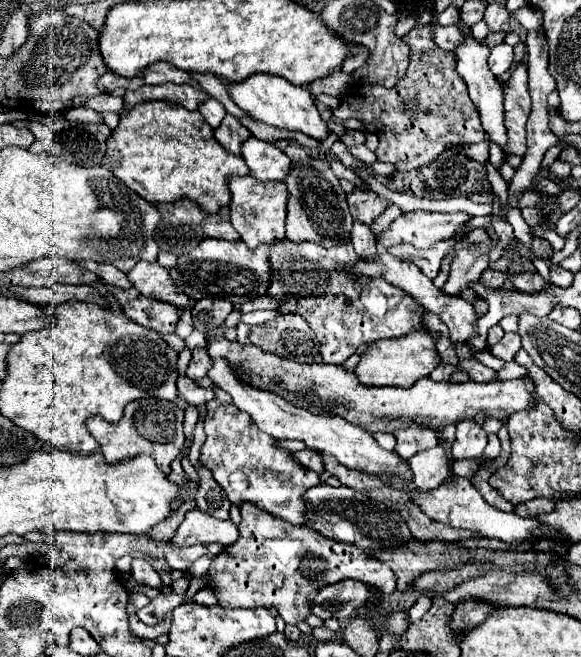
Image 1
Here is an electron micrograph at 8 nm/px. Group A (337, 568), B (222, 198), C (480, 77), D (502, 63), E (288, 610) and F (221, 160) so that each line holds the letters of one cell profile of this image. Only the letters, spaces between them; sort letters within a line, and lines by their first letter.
A E
B F
C
D

